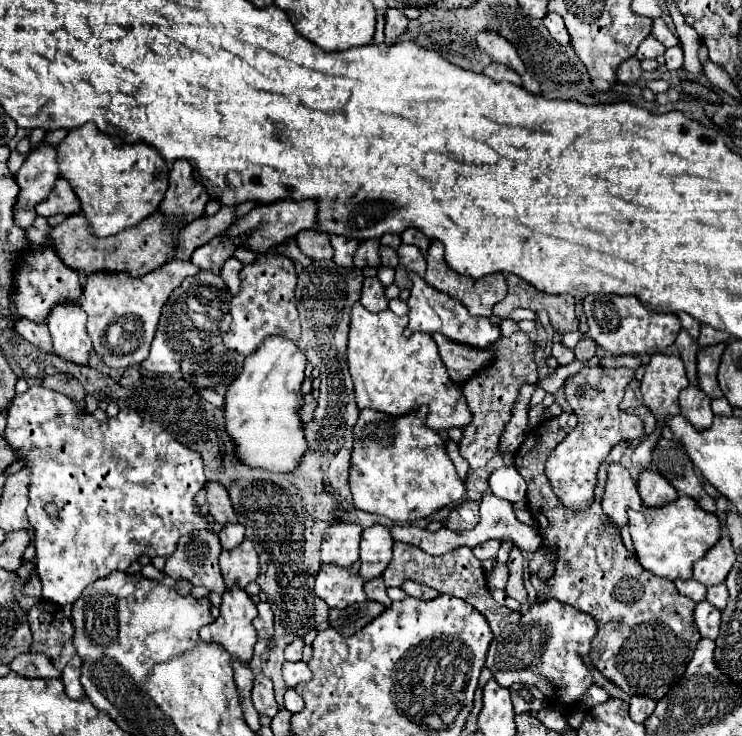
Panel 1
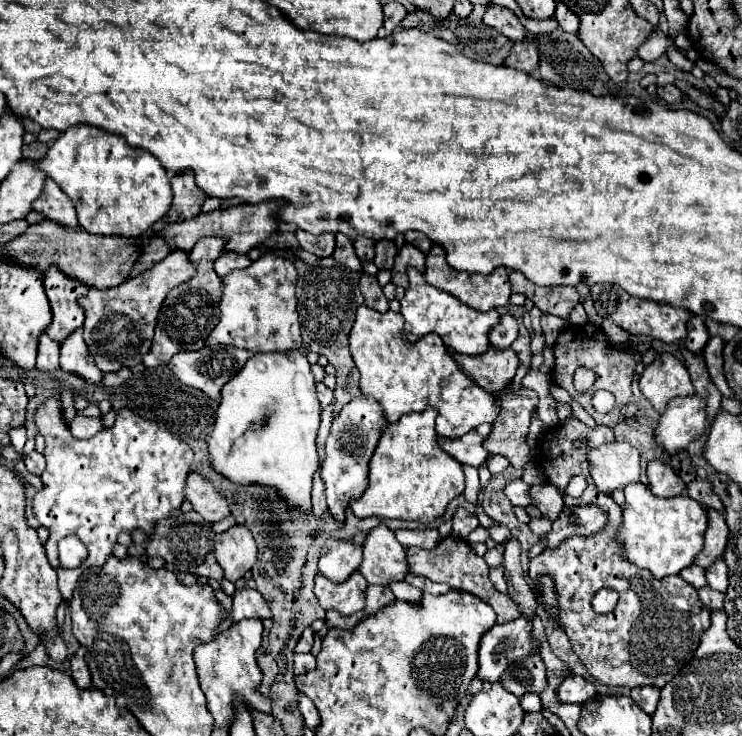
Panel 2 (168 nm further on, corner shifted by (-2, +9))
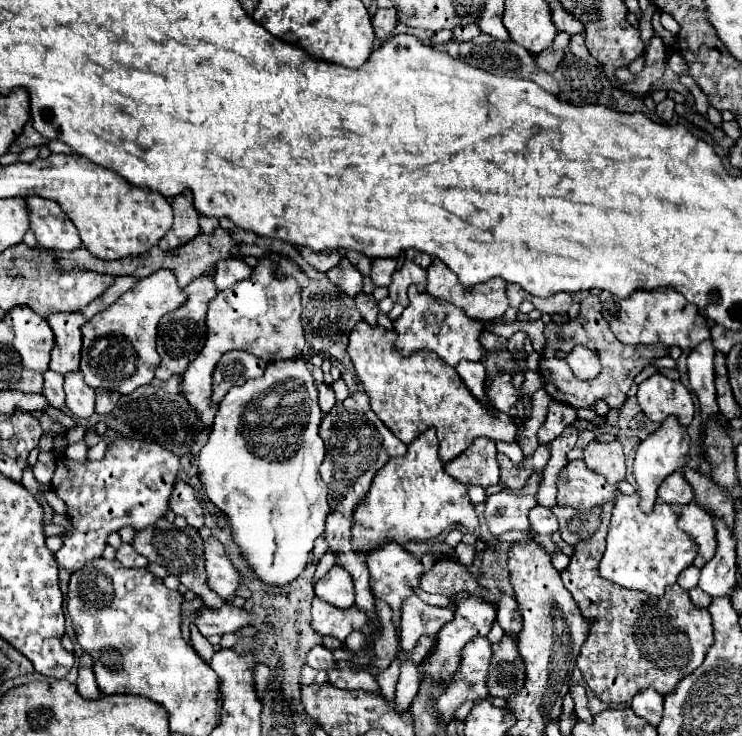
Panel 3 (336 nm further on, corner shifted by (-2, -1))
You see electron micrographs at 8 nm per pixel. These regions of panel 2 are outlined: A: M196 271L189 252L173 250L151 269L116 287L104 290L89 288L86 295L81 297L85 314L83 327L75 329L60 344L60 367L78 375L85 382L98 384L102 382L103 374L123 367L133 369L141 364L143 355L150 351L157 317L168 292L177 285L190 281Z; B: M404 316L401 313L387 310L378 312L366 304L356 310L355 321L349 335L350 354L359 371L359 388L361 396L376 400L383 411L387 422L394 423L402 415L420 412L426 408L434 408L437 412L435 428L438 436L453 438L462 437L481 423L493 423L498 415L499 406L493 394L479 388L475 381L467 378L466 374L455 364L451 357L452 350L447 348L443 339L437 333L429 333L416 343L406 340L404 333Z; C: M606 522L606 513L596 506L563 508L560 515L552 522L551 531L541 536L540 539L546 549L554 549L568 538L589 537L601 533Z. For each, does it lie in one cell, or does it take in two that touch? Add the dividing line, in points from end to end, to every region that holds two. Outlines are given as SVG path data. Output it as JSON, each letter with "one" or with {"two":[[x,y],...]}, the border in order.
{"A":{"two":[[83,327],[83,340],[89,354],[102,374]]},"B":"one","C":"one"}

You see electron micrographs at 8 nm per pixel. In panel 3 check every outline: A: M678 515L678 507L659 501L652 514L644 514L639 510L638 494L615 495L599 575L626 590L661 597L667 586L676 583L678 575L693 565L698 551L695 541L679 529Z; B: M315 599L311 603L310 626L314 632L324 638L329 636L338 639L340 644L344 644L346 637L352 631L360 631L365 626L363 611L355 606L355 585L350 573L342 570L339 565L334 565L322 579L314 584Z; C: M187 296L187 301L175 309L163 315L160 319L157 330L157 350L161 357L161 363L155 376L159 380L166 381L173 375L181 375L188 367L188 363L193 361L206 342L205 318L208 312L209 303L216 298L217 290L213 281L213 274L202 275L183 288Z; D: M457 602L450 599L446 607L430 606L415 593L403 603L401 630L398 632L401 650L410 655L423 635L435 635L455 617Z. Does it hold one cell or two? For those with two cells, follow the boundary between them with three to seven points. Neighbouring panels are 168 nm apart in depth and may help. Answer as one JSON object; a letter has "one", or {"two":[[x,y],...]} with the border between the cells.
{"A":"one","B":{"two":[[315,598],[326,600],[333,606],[338,606],[342,609],[349,609],[354,606]]},"C":"one","D":"one"}

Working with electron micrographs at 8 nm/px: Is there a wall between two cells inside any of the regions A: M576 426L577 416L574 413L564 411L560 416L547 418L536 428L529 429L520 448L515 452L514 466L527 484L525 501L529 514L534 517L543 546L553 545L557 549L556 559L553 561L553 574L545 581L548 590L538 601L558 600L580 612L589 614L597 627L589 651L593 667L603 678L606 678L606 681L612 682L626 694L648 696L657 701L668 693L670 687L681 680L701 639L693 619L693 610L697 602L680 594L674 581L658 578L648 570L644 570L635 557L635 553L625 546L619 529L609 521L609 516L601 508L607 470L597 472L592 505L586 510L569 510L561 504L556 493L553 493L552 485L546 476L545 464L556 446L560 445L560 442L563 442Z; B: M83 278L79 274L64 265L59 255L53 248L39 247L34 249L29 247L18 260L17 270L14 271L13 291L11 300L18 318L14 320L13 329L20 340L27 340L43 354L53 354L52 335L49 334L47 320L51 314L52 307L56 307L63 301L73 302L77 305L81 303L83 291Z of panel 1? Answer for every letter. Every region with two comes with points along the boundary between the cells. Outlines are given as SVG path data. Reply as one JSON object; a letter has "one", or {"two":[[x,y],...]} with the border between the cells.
{"A":"one","B":{"two":[[18,317],[22,316],[36,322],[45,322]]}}

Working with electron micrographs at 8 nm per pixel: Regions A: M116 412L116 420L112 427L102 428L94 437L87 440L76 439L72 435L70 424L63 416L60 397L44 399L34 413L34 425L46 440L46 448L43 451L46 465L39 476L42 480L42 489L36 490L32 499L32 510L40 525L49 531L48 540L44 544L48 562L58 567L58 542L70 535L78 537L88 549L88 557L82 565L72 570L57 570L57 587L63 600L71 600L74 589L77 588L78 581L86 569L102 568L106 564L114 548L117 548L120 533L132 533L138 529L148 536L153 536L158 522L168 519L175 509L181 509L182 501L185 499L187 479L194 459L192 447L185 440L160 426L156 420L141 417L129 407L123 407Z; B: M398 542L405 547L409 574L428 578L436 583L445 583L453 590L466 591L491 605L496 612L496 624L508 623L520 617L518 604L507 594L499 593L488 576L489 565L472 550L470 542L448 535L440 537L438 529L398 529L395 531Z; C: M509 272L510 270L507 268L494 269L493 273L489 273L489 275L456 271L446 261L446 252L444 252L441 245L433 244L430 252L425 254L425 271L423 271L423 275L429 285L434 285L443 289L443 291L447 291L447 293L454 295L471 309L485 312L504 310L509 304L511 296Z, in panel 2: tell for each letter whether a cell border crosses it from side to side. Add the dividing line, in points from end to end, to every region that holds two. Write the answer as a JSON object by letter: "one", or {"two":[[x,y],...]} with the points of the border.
{"A":"one","B":{"two":[[442,539],[435,547],[430,549],[418,546],[407,546],[405,548]]},"C":"one"}

